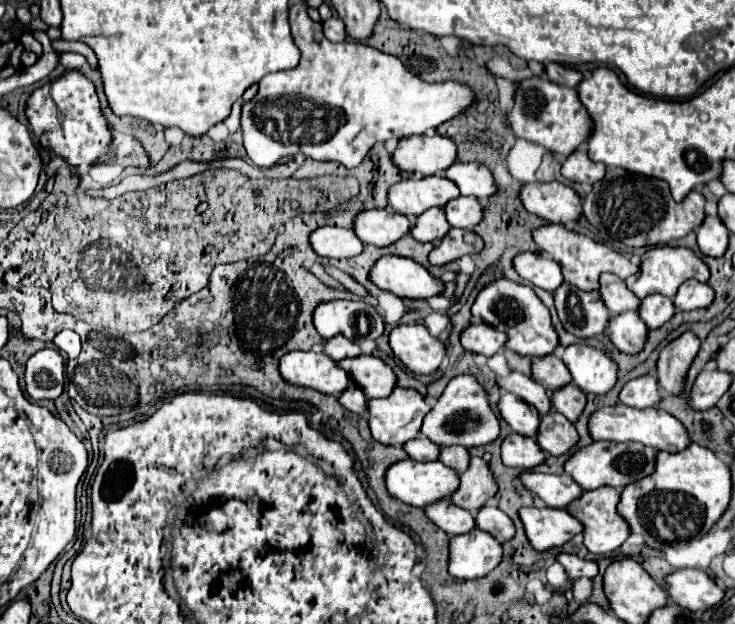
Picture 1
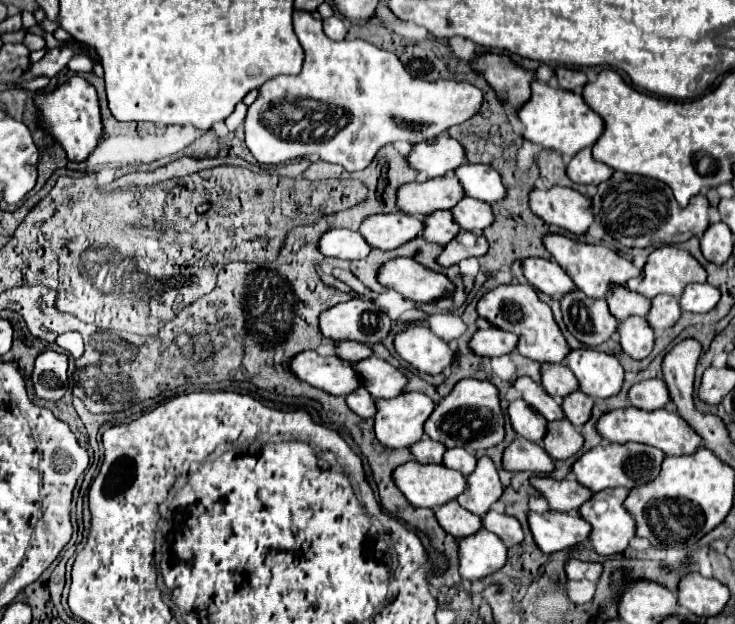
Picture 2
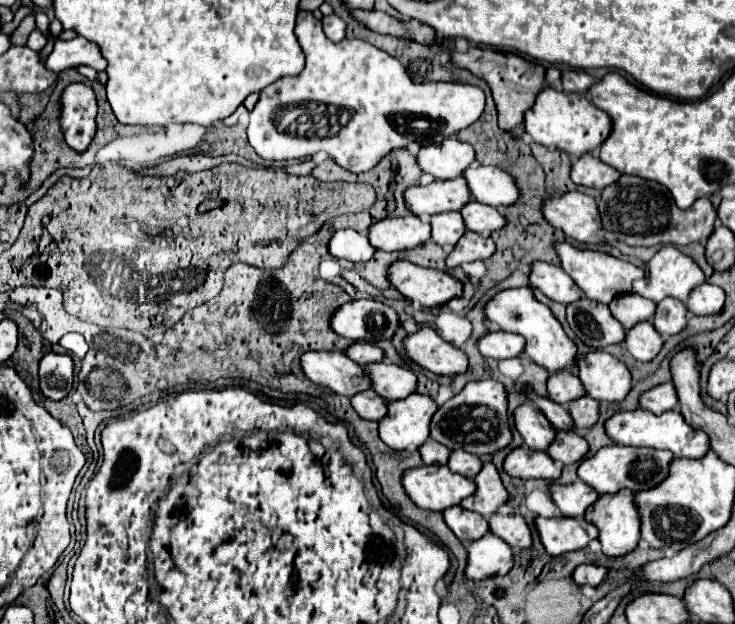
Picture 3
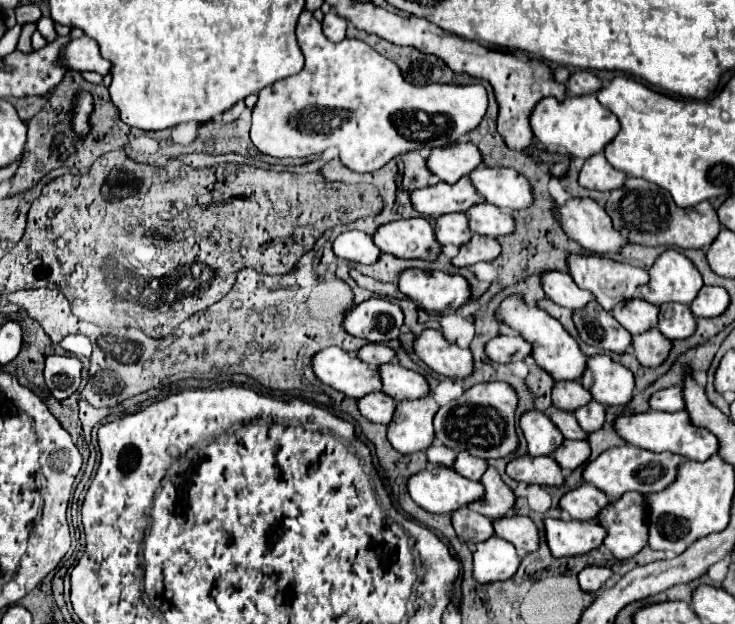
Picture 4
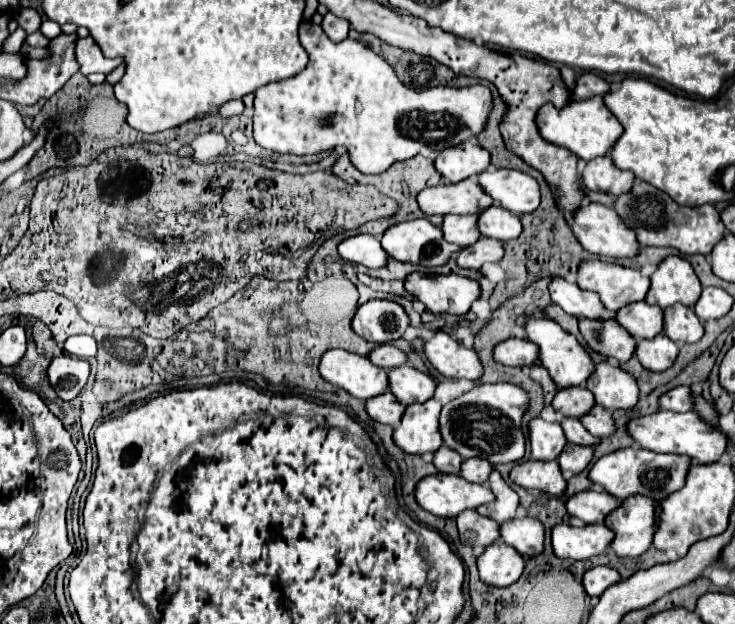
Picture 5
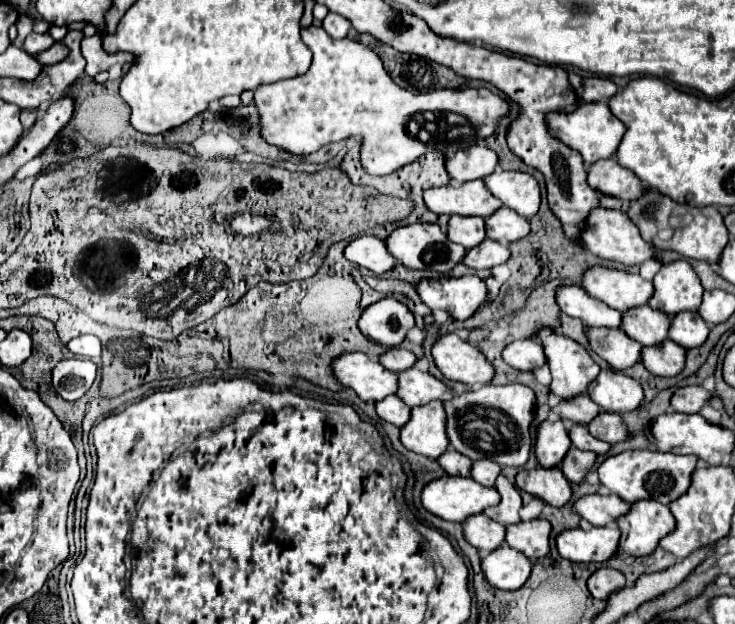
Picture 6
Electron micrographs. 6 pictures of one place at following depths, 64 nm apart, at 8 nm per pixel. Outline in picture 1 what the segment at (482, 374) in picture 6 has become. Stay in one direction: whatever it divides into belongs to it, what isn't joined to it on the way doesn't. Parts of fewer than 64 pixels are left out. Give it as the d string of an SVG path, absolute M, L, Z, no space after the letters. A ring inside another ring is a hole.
M422 324L396 326L396 328L390 332L390 346L392 346L394 356L396 356L400 362L404 362L404 366L406 366L408 370L412 370L414 374L434 374L434 372L440 368L440 364L442 364L442 360L444 360L444 356L446 356L446 344L444 344L442 340L434 338L434 336L426 330L426 326L422 326Z

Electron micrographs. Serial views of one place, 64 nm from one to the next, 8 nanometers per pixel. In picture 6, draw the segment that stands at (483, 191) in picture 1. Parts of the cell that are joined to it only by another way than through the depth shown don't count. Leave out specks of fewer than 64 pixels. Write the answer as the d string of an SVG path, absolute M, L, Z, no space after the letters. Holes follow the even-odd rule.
M496 170L484 178L488 190L502 200L506 208L516 210L524 218L532 218L540 208L540 188L534 176L526 172Z

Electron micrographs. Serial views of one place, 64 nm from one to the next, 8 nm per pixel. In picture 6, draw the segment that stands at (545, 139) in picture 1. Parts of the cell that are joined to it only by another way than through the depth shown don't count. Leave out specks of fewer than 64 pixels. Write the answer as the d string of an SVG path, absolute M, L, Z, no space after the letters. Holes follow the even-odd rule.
M582 104L572 114L552 114L548 116L548 128L554 136L558 136L558 140L578 150L586 166L592 166L594 162L604 160L604 158L612 158L626 132L626 126L610 112L608 104Z

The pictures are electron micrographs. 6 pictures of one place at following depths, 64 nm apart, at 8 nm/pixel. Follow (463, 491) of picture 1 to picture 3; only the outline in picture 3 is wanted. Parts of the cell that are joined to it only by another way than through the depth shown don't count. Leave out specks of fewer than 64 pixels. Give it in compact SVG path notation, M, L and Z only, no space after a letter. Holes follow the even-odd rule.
M486 462L484 468L480 470L480 476L476 476L474 482L478 488L476 496L470 496L468 500L464 500L462 508L474 510L474 512L490 518L492 514L498 512L498 508L502 504L508 502L508 490L504 488L494 464Z

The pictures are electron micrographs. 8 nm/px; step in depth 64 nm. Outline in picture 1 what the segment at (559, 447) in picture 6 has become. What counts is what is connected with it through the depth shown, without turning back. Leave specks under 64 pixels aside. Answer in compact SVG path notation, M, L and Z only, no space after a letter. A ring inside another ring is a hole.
M502 394L498 408L504 420L510 424L512 432L536 438L540 426L540 414L530 404L524 404L524 400L520 400L514 394Z

